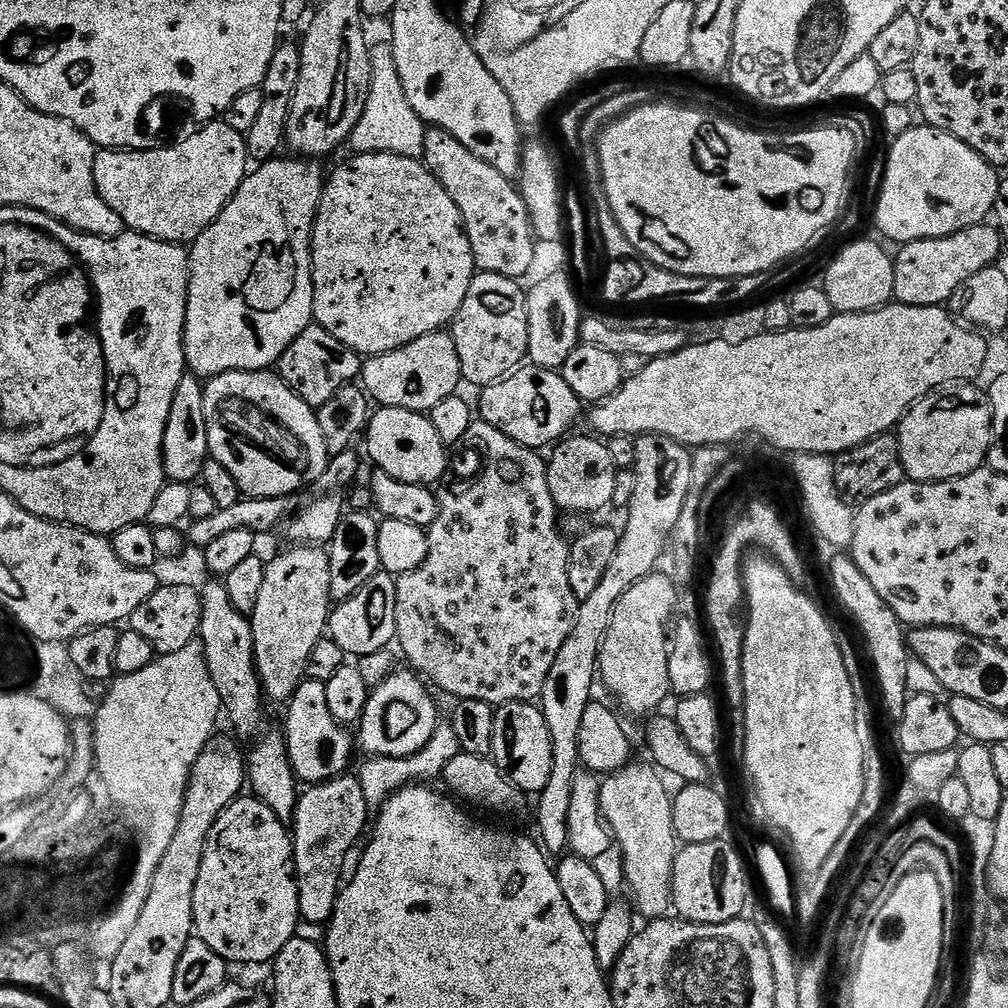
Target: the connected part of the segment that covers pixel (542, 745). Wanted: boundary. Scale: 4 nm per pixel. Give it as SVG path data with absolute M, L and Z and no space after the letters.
M519 700L499 705L495 709L494 746L492 760L508 777L510 783L525 794L539 794L550 782L550 770L554 766L554 754L550 742L550 730L546 730L546 718L535 703Z

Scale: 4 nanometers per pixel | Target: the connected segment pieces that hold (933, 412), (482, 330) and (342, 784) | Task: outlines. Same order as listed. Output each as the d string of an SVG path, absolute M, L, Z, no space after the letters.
M961 382L931 392L912 406L898 425L904 475L912 482L953 480L985 467L992 441L992 405L985 389Z
M477 271L476 277L470 282L470 290L466 290L466 298L458 310L455 320L450 325L450 331L456 349L460 374L465 381L479 386L487 386L512 375L517 368L525 363L528 355L528 294L515 280L502 274L490 274Z
M356 774L335 776L333 780L326 780L322 784L313 784L305 787L299 793L296 801L296 814L290 824L292 837L292 857L296 867L296 885L298 886L298 910L300 919L305 925L327 925L334 914L336 900L340 897L342 877L345 875L344 863L352 852L352 847L360 840L360 835L365 835L370 824L370 809L366 802L366 794L360 785L360 777Z

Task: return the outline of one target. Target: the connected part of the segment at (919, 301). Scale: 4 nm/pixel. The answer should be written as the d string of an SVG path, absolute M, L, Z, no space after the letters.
M991 223L976 224L973 228L962 230L958 234L950 234L933 240L915 240L903 245L900 253L894 256L894 290L893 297L906 306L944 306L951 301L953 294L966 282L966 278L974 278L978 270L986 270L997 263L1002 241L1000 233Z

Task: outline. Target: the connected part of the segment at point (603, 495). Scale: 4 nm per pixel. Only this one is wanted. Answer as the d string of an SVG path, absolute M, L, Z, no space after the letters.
M569 435L551 449L552 457L547 457L550 494L554 494L554 502L561 513L600 512L612 504L618 471L616 463L610 458L610 450L603 439L588 436Z

